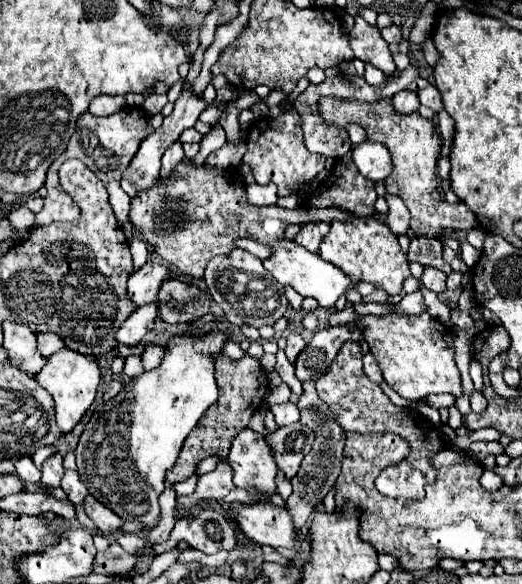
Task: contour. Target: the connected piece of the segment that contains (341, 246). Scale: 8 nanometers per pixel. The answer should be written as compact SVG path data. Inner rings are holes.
M351 218L351 220L333 220L329 234L323 238L319 256L349 276L357 280L371 282L375 288L385 290L387 294L399 294L405 278L409 278L409 262L397 242L397 236L389 230L379 218Z

